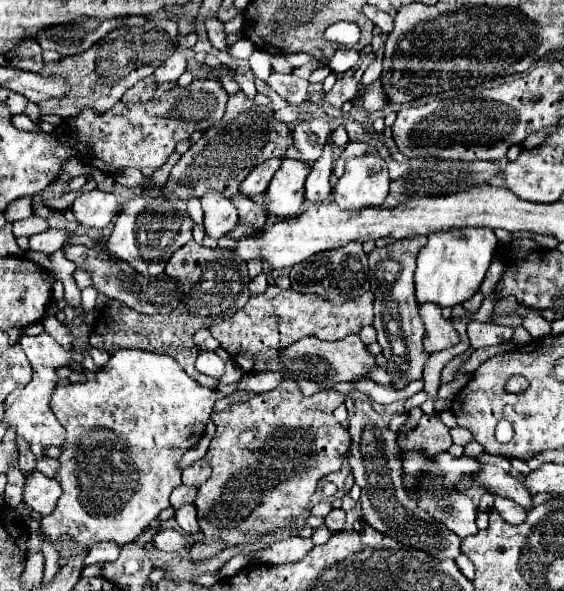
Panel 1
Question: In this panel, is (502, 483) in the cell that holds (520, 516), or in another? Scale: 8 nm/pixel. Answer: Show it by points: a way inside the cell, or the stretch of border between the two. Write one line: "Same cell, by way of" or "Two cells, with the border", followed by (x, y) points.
Two cells, with the border (494, 495), (513, 500), (524, 508), (527, 513)

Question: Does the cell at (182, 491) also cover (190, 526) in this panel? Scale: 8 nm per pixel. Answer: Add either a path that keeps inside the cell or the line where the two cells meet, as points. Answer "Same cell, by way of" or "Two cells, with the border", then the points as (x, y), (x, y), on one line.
Two cells, with the border (176, 510), (179, 510), (182, 506), (184, 506), (184, 504), (194, 503)

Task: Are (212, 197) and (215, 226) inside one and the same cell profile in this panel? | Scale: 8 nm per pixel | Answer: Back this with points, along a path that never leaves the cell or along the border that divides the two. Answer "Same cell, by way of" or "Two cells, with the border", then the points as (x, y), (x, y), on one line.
Same cell, by way of (213, 212)

